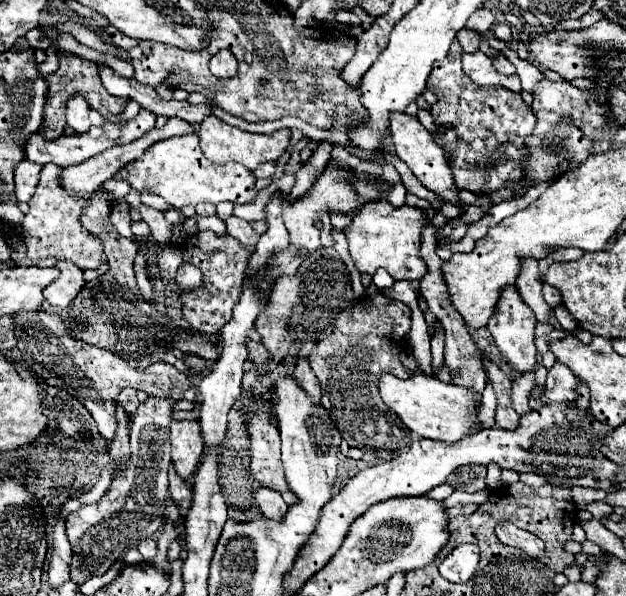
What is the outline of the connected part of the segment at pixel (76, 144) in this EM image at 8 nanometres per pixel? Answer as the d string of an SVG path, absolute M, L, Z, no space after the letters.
M140 110L140 114L128 122L128 126L118 126L118 124L104 124L104 126L92 126L88 134L72 134L72 136L60 136L56 140L46 140L42 138L42 134L38 132L32 132L22 150L24 150L24 158L28 162L34 162L34 164L46 164L46 162L54 162L62 168L66 166L76 166L76 164L82 164L86 162L88 158L112 148L112 146L118 146L118 144L128 144L128 142L134 142L136 138L144 136L148 130L154 128L154 122L156 122L156 116L150 112L150 110Z

